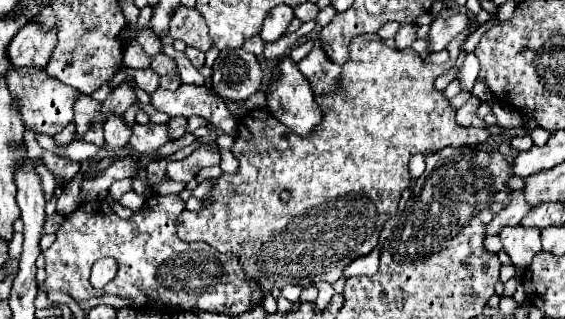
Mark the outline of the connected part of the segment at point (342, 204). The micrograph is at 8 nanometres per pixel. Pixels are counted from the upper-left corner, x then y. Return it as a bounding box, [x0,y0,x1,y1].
[179,25,491,293]

